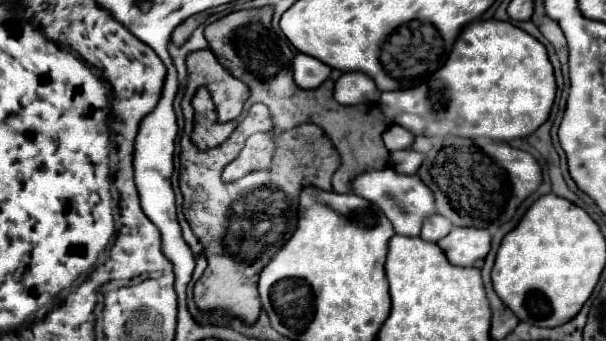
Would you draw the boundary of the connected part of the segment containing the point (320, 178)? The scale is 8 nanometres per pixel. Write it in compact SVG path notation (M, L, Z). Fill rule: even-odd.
M209 49L194 51L188 55L188 83L182 101L185 127L180 139L180 189L184 195L184 215L194 235L204 245L208 267L194 287L194 303L200 311L224 311L230 317L238 317L246 325L258 321L260 297L258 297L258 275L276 255L276 251L292 237L298 223L298 197L302 187L314 185L330 191L330 177L340 165L340 155L332 141L324 135L318 125L300 125L292 131L278 135L276 153L270 169L250 173L230 185L222 181L222 169L228 161L236 159L236 153L244 147L244 141L252 133L272 131L268 107L258 103L252 105L248 115L238 123L230 139L222 145L206 151L194 147L191 135L194 127L192 97L200 87L206 87L218 111L218 121L236 119L242 113L248 89L216 61Z

